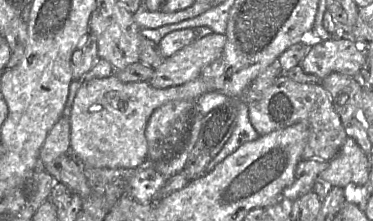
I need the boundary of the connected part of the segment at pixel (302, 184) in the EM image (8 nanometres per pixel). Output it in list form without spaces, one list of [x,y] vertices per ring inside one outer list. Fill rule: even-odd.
[[[321,159],[301,160],[295,169],[294,182],[283,190],[284,200],[293,202],[306,193],[313,191],[319,175],[329,165],[329,161]]]

